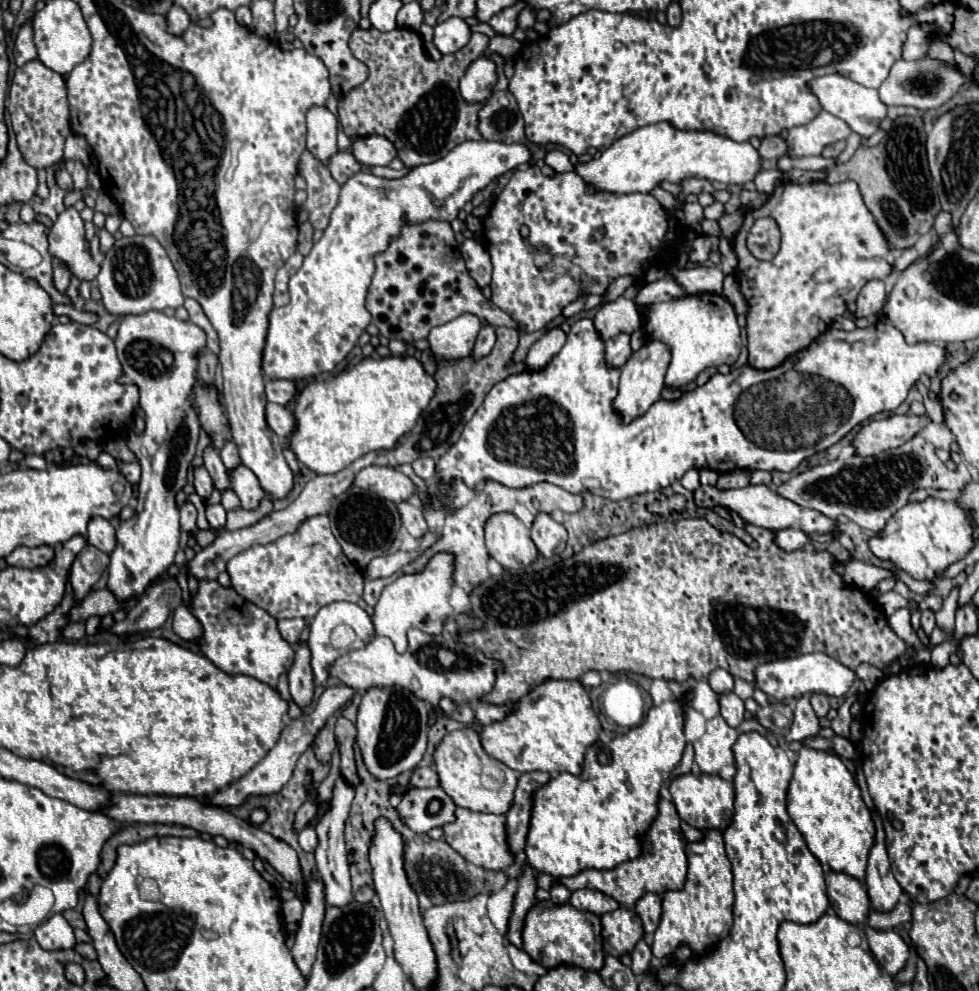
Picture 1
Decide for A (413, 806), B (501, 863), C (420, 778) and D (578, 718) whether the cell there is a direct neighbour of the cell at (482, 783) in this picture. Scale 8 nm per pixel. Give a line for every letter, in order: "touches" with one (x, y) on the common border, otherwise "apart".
A: touches (449, 795)
B: touches (480, 811)
C: touches (437, 775)
D: touches (495, 757)

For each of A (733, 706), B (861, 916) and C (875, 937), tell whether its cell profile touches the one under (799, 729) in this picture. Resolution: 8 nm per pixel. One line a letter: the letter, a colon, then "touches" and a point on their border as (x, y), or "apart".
A: apart
B: apart
C: apart

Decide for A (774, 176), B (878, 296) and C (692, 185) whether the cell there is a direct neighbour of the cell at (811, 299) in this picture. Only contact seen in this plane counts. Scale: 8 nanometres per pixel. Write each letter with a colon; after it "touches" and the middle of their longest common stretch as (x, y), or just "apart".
A: touches (775, 188)
B: touches (868, 283)
C: apart

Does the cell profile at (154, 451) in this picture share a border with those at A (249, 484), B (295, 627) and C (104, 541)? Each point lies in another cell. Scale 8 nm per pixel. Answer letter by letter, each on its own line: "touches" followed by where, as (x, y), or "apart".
A: apart
B: apart
C: touches (116, 541)

